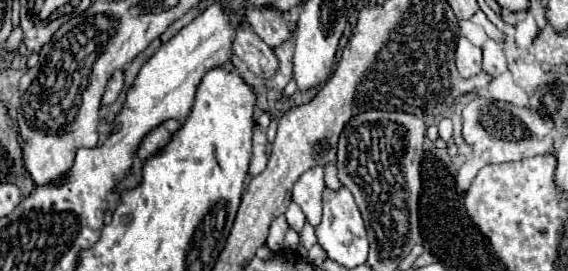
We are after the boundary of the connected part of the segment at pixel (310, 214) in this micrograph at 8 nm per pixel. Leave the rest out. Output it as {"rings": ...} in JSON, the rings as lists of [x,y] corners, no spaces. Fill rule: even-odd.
{"rings":[[[311,167],[305,171],[293,187],[293,201],[301,207],[307,221],[317,227],[321,221],[321,191],[323,191],[323,167]]]}

